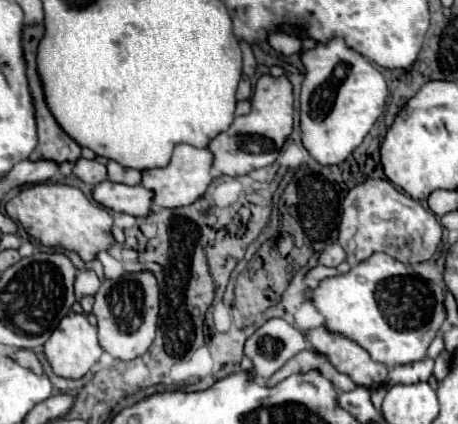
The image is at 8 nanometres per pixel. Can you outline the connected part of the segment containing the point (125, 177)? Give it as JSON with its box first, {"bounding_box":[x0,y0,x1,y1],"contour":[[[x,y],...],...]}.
{"bounding_box":[107,160,141,186],"contour":[[[113,160],[107,164],[107,172],[109,172],[109,180],[111,182],[121,182],[121,184],[131,184],[131,186],[135,186],[135,184],[141,182],[141,172],[139,170],[119,166]]]}

